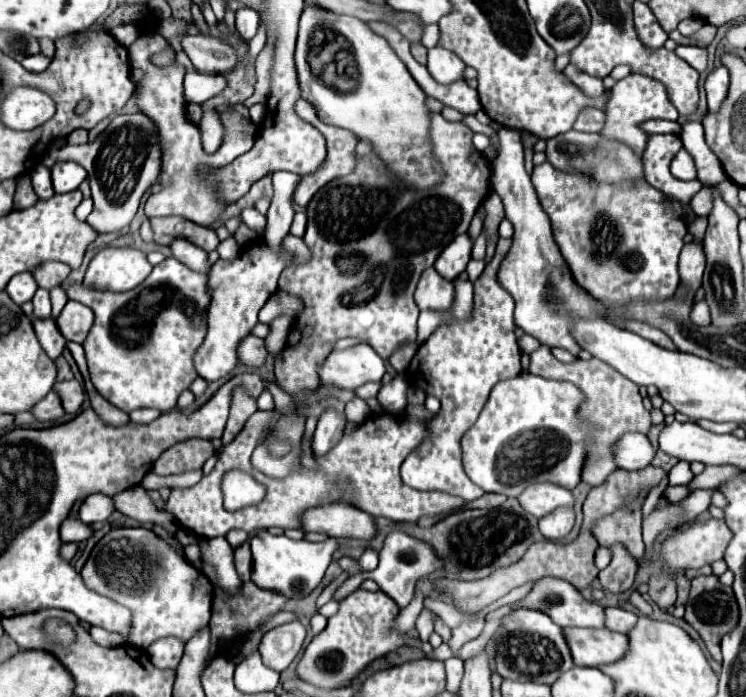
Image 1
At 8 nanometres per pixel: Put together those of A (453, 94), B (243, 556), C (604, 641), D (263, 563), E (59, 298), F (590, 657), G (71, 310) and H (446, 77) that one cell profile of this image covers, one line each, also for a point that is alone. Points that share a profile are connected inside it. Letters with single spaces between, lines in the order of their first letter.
A
B
C F
D
E
G
H

